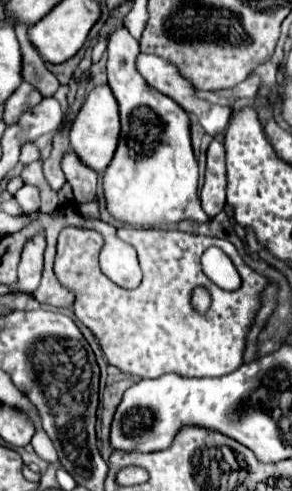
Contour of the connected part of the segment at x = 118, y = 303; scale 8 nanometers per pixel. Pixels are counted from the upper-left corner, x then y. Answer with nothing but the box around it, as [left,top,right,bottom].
[55,226,267,378]

